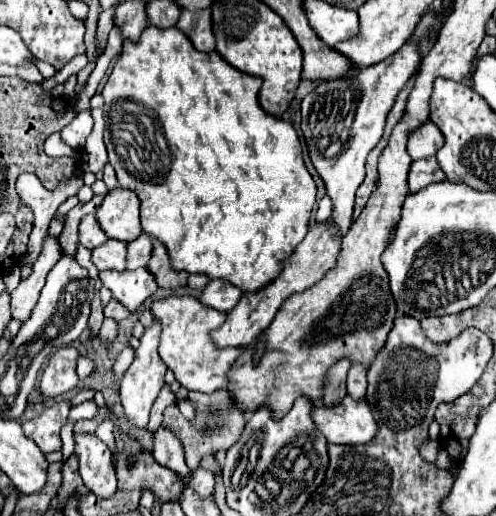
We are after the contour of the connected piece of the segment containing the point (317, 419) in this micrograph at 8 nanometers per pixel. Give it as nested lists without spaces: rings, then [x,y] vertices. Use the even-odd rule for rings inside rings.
[[[344,397],[340,401],[338,407],[324,407],[324,405],[316,405],[316,409],[312,411],[312,419],[318,425],[318,429],[324,433],[324,437],[328,439],[328,443],[342,443],[342,445],[364,445],[368,441],[372,441],[372,437],[376,437],[376,419],[372,417],[372,409],[368,405],[368,401],[364,399],[352,399],[352,397]]]

